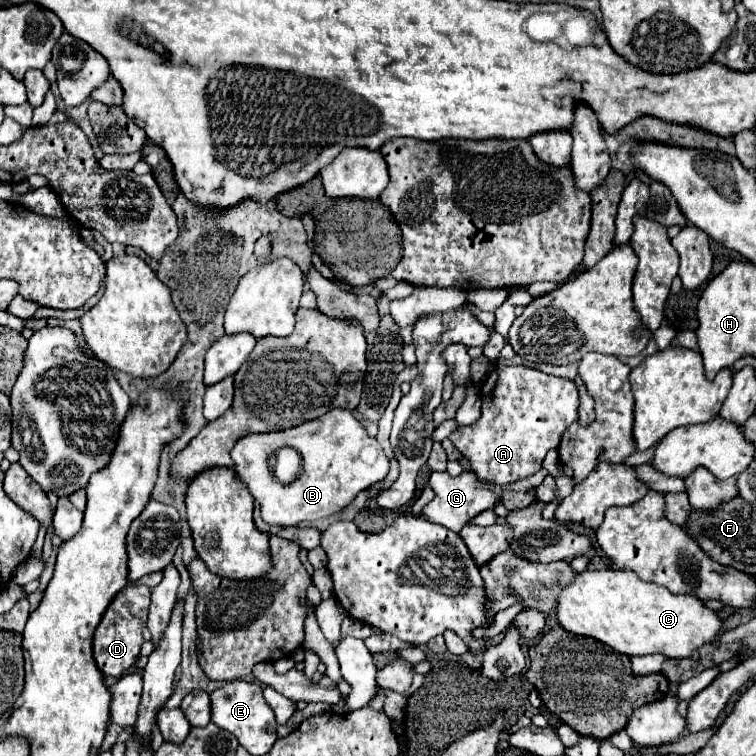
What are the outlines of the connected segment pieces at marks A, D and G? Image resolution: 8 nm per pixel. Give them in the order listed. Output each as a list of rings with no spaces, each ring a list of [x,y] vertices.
[[[496,363],[482,383],[482,409],[478,421],[458,427],[448,439],[470,461],[478,479],[502,485],[540,471],[546,453],[558,447],[564,429],[576,419],[578,389],[574,381],[552,377],[524,365]]]
[[[126,585],[114,601],[108,605],[96,633],[94,633],[94,659],[108,677],[122,677],[140,657],[140,647],[144,643],[142,629],[146,627],[150,607],[150,589],[146,585]]]
[[[464,471],[460,477],[450,477],[448,473],[432,473],[430,487],[436,491],[436,495],[424,507],[422,517],[428,519],[430,523],[438,523],[454,533],[458,533],[464,527],[464,523],[468,523],[472,517],[476,517],[478,513],[482,513],[486,509],[494,509],[498,503],[498,497],[492,491],[484,489],[478,483],[476,475],[472,475],[472,471]]]

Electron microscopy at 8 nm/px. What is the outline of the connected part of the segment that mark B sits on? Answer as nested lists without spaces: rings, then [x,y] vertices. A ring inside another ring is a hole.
[[[332,409],[328,415],[302,423],[300,427],[244,435],[234,445],[232,459],[238,481],[242,481],[250,495],[260,503],[264,509],[264,521],[270,525],[296,527],[304,521],[328,517],[346,507],[362,489],[368,489],[372,483],[388,475],[388,459],[380,443],[368,437],[360,421],[346,409]],[[286,446],[301,454],[303,471],[298,479],[282,485],[268,467],[268,455]]]

